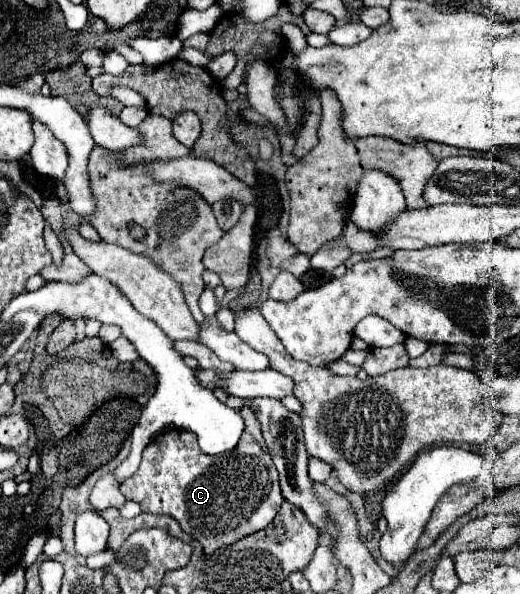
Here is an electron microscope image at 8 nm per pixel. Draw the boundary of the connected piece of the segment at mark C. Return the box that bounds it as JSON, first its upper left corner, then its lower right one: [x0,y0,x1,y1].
[119,407,283,555]

